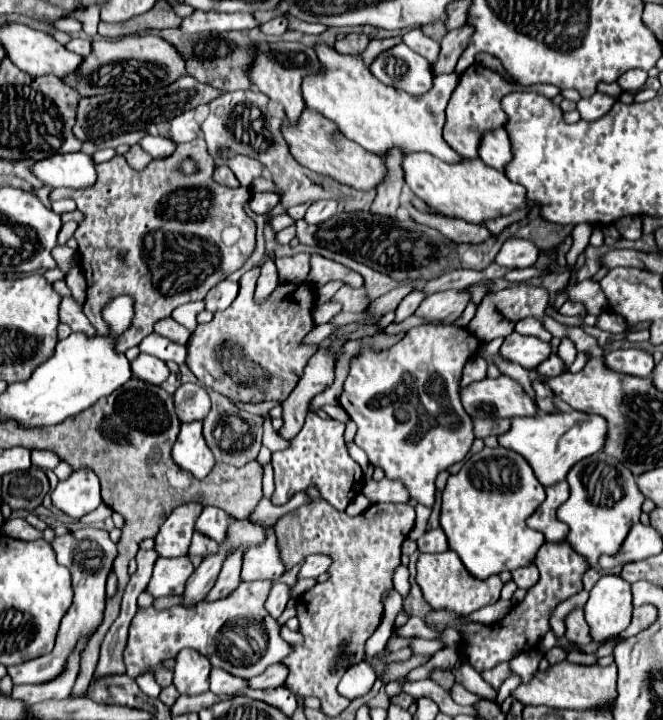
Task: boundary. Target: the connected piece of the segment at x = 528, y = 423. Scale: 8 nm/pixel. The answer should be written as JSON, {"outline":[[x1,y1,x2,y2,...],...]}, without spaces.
{"outline":[[558,411,558,413,538,413,534,417,516,417,510,421,510,429,498,437,498,443,506,449,512,449,520,453,538,475,538,481,544,483,544,487,554,485,562,479,566,479,568,471,582,461,584,457,590,457,602,449,602,439,606,437,606,421,598,415,582,415,578,411]]}

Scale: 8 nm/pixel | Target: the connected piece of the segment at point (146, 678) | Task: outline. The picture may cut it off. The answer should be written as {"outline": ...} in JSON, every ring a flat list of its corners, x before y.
{"outline":[[147,671,140,675,140,677,137,677,136,683,144,695,148,695,150,699,158,699,158,695,160,695,160,687,158,687,158,683,156,683,152,671]]}

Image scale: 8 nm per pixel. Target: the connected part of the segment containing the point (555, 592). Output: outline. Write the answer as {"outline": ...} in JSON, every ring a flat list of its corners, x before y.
{"outline":[[566,541,560,543,544,543,534,559,536,567,540,569,540,581,528,589,528,595,522,603,514,605,512,611,498,623,494,625,458,625,458,631,464,631,468,637,464,639,464,655,470,661,470,665,476,671,484,671,484,669,492,669,502,661,510,661,512,655,516,651,530,651,536,649,540,639,544,637,544,633,550,629,550,613,554,611,554,607,580,593,582,591,582,575,588,571,586,561,582,561,582,557,572,551,572,547]]}

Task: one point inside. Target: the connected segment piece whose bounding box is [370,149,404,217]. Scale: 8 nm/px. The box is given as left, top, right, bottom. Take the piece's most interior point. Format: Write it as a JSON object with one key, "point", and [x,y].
{"point":[386,202]}

